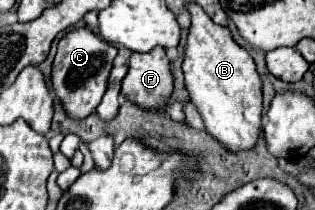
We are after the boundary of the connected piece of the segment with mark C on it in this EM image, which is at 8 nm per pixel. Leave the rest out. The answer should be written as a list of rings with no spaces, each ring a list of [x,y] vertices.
[[[75,27],[59,41],[57,55],[53,59],[51,81],[55,95],[63,101],[63,107],[71,119],[85,119],[97,109],[107,89],[107,77],[115,55],[117,47],[97,37],[89,27]]]

